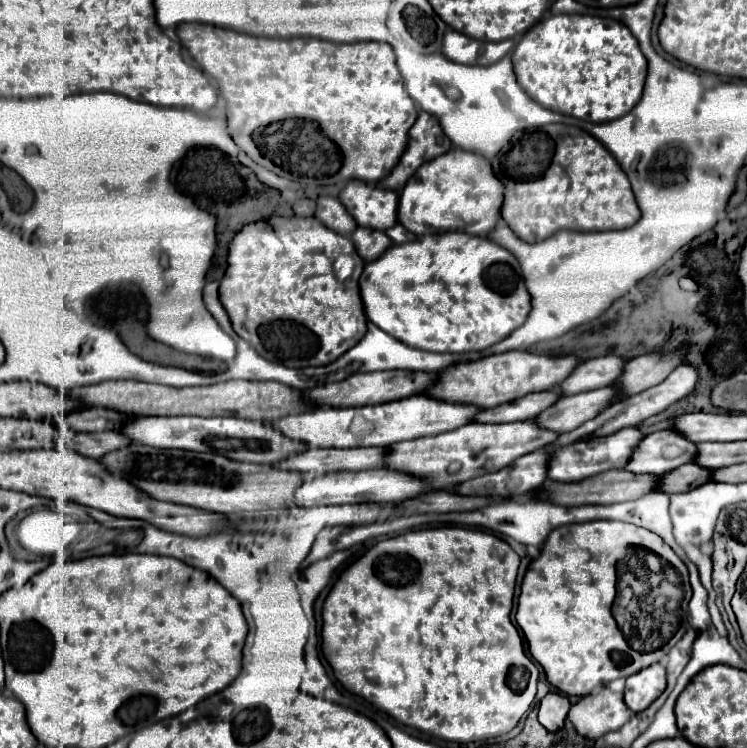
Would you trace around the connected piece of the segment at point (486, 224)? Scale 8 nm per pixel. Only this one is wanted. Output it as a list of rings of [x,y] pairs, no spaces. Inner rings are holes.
[[[451,149],[415,171],[399,195],[397,221],[413,235],[463,231],[487,235],[495,229],[503,205],[503,185],[493,175],[489,161],[477,153]]]

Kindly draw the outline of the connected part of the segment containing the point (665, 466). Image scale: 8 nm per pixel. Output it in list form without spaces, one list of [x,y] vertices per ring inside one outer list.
[[[663,429],[647,433],[633,449],[629,463],[625,463],[623,469],[635,475],[663,475],[677,469],[679,465],[691,463],[693,455],[695,445],[691,441],[673,429]]]

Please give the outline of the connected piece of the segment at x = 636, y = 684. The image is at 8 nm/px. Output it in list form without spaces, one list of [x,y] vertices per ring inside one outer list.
[[[655,663],[631,677],[627,677],[627,687],[625,687],[625,705],[633,711],[639,713],[647,709],[663,691],[665,691],[665,667]]]

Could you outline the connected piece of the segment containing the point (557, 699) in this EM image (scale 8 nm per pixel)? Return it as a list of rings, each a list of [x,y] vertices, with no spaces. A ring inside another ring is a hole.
[[[549,693],[547,697],[543,697],[539,705],[539,723],[547,731],[559,731],[565,725],[569,709],[571,709],[571,703],[565,695]]]

